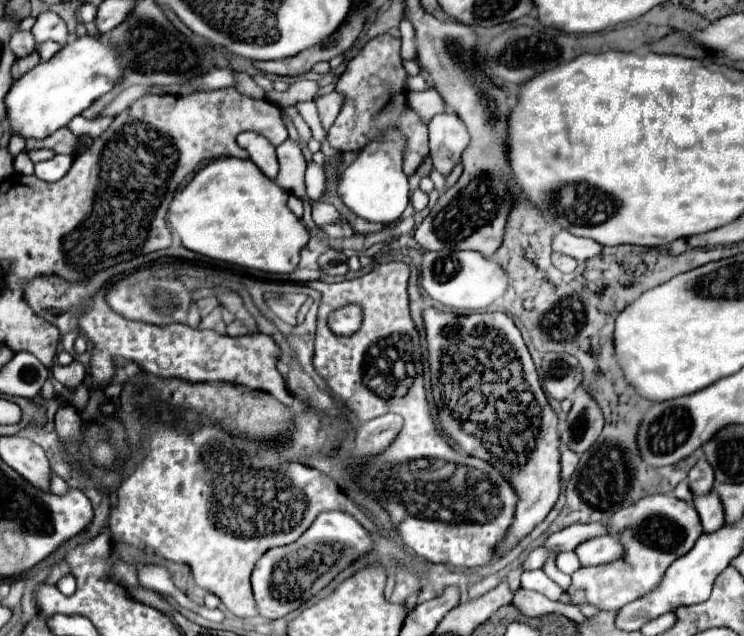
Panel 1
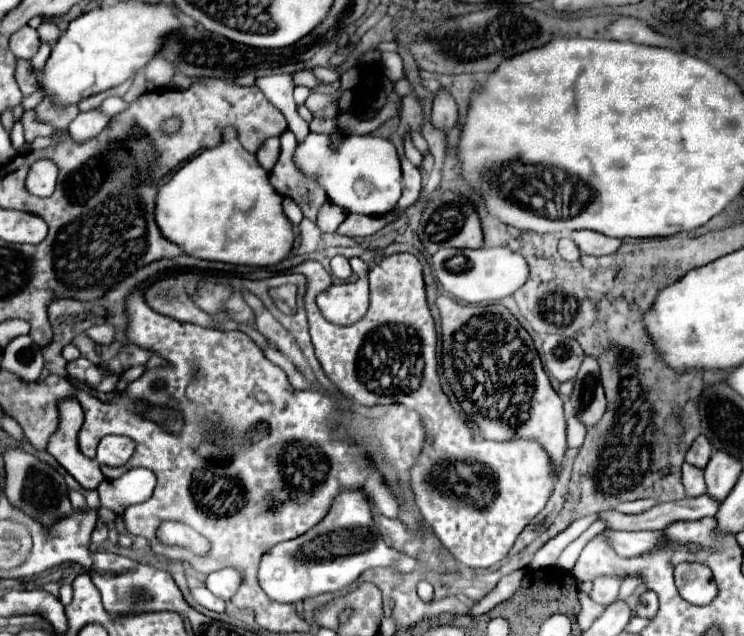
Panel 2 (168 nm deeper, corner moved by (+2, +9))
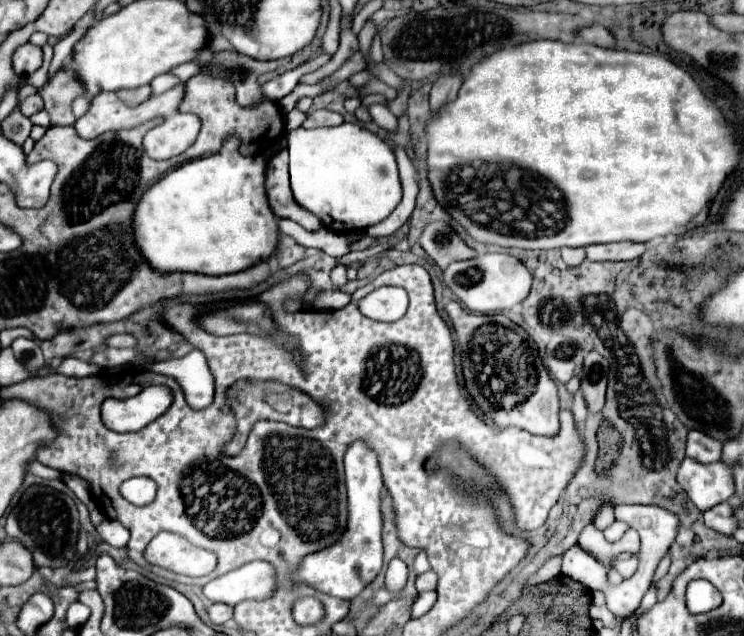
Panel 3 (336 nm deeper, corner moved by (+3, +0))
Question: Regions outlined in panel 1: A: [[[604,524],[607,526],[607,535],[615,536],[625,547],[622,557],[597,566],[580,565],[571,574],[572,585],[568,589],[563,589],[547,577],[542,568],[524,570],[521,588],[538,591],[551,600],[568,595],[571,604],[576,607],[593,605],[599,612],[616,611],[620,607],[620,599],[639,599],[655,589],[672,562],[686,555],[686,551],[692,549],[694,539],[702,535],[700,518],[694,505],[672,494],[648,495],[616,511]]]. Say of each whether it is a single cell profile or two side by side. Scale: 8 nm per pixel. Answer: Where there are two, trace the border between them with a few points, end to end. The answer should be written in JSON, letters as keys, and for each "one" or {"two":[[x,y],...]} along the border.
{"A":"one"}

